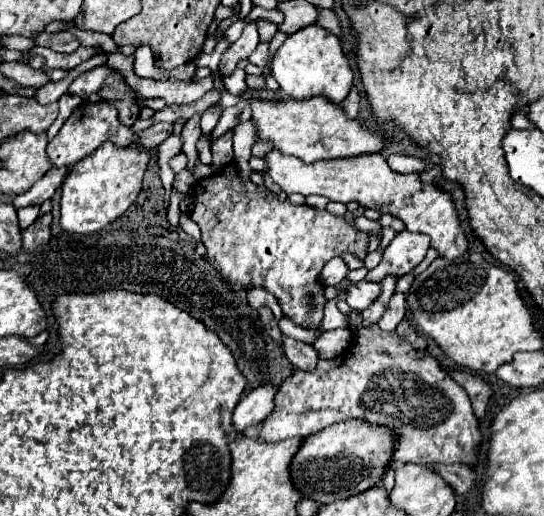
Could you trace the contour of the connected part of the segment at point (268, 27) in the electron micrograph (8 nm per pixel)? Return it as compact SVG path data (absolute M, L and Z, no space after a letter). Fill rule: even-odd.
M257 21L259 25L259 35L261 35L261 41L269 43L273 39L273 35L277 33L277 25L275 23L267 23L267 21Z

